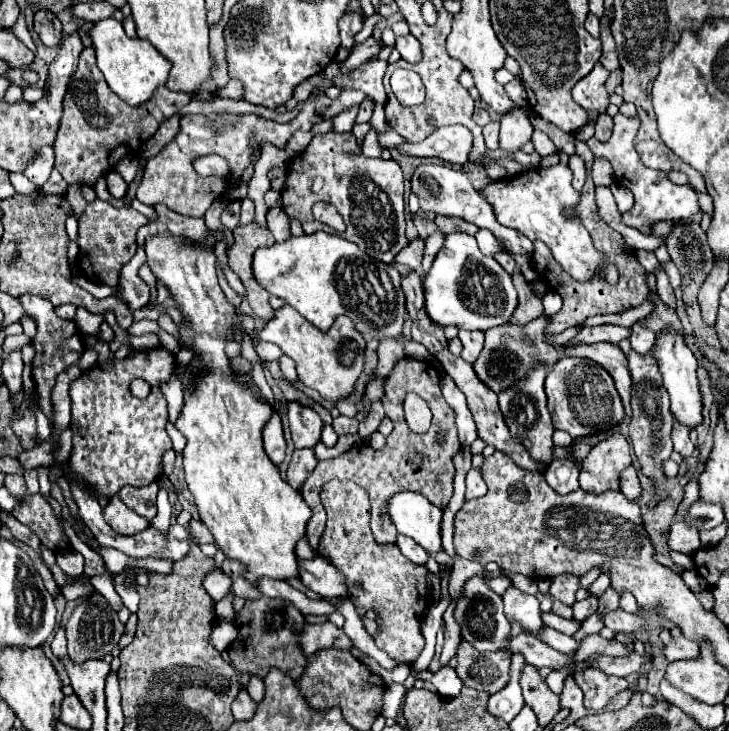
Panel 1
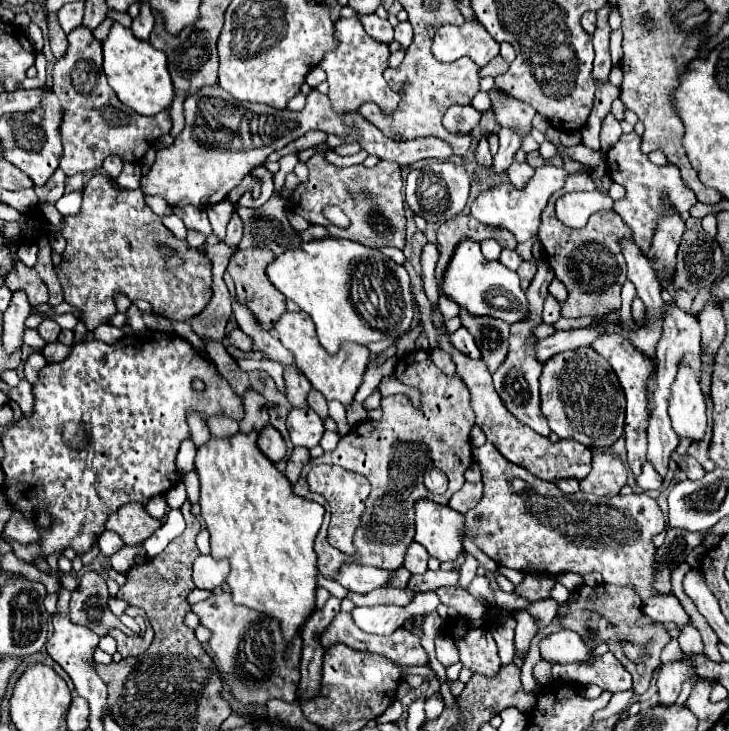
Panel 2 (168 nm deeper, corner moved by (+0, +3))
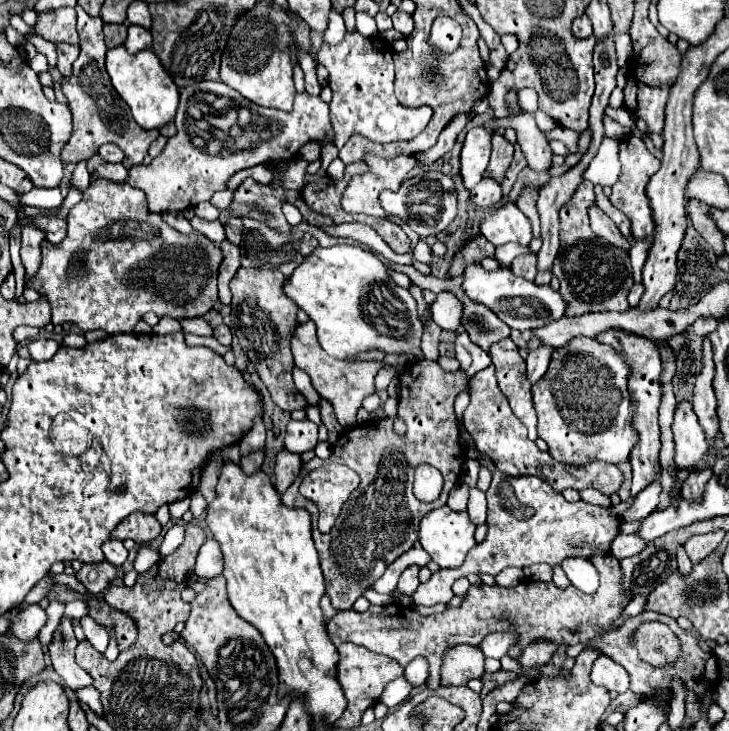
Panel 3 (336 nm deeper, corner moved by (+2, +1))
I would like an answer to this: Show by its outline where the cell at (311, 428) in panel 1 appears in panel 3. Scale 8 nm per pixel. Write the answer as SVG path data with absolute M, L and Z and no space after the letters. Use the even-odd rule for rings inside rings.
M310 419L302 421L290 421L288 431L286 431L286 449L292 453L302 455L304 451L310 451L318 443L318 425L312 423Z

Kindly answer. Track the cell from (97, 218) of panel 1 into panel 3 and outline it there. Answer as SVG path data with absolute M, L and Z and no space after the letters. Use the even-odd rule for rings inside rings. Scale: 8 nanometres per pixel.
M92 179L88 191L84 193L82 201L78 205L74 205L66 217L66 223L68 223L68 231L66 231L66 237L60 245L52 245L52 243L42 243L42 263L40 263L40 269L38 273L26 283L28 287L36 289L38 293L44 293L52 305L52 323L54 325L62 325L64 321L72 321L74 325L78 325L84 333L86 331L94 331L94 329L104 329L108 333L132 333L134 331L134 325L140 321L140 317L144 313L154 313L158 317L174 317L174 319L192 319L192 317L204 317L218 301L218 289L216 289L216 275L218 275L218 265L222 261L222 251L212 245L202 233L194 231L192 235L182 235L178 233L176 229L172 229L168 223L162 221L162 217L158 213L150 213L146 211L146 197L144 197L144 191L136 189L136 187L130 187L130 185L118 185L118 183L112 183L108 179ZM160 253L160 291L154 289L154 285L150 285L150 279L144 277L144 269L150 265L150 261ZM176 267L184 267L186 271L184 273L178 273Z

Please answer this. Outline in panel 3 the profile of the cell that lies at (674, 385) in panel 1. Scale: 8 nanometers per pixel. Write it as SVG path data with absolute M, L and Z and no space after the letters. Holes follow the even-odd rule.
M680 401L676 405L672 433L676 445L676 455L674 455L676 465L680 469L694 467L708 451L708 443L690 401Z

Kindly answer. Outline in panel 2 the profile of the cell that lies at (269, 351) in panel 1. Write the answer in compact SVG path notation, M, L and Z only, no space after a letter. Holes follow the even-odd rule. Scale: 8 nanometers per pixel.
M238 327L232 329L232 331L226 335L226 339L228 339L230 345L234 345L234 347L240 349L240 351L248 351L248 349L252 347L252 339L250 339L246 333L242 333Z

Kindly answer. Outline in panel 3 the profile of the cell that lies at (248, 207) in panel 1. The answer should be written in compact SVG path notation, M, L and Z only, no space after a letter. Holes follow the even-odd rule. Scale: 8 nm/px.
M228 239L222 241L220 247L222 247L222 253L224 253L224 259L222 259L222 267L218 271L218 293L220 293L220 303L228 305L230 303L228 283L240 267L240 251L238 251L238 245L230 243Z

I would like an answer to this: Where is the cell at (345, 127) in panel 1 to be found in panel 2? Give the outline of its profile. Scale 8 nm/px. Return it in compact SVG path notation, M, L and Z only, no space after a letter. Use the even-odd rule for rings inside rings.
M306 133L300 141L292 141L292 145L284 147L282 153L286 155L286 153L296 153L296 151L302 151L302 149L310 149L310 147L314 147L318 143L324 143L324 141L326 141L324 133Z

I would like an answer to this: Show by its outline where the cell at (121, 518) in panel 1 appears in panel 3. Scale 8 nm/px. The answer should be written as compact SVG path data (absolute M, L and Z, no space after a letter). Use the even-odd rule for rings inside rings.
M132 513L128 515L122 523L118 523L118 527L114 527L114 531L110 533L114 539L134 539L138 545L142 543L150 543L154 541L162 531L162 525L156 521L154 515L150 513Z

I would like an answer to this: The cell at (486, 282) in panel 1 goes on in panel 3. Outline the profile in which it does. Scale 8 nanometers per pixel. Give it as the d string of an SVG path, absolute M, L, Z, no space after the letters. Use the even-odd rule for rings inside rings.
M480 263L466 265L462 289L464 289L466 297L470 297L474 303L486 305L510 329L518 329L518 331L544 327L546 323L550 323L554 319L560 319L564 315L564 311L566 311L566 303L562 301L560 293L552 291L548 285L538 287L532 281L516 277L510 269L502 269L502 267L498 267L496 271L486 271Z

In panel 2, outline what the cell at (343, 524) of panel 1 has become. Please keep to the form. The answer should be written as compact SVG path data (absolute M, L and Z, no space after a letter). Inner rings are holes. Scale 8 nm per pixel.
M318 465L308 473L308 487L314 493L320 493L330 509L332 509L332 521L328 527L328 543L336 549L342 549L344 553L354 553L352 547L352 535L356 531L356 525L360 523L360 513L364 511L364 501L368 499L368 489L370 483L354 471L346 471L344 467L338 465Z

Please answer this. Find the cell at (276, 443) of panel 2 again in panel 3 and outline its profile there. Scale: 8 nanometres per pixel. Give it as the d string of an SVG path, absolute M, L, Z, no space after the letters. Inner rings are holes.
M256 449L256 451L250 451L250 453L242 455L240 465L242 465L242 469L250 475L250 473L254 473L256 469L260 469L260 467L262 467L264 457L266 457L266 451L264 451L264 449Z

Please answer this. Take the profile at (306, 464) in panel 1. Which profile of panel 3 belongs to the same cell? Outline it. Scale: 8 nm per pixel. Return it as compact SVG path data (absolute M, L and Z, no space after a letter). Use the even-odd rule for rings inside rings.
M282 449L276 457L276 469L274 469L274 485L276 485L276 491L278 493L284 493L290 483L294 483L294 479L298 477L300 473L300 467L302 467L302 461L300 461L300 455L294 455L286 449Z

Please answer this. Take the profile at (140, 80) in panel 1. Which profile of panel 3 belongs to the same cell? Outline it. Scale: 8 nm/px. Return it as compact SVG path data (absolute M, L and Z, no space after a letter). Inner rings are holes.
M124 45L108 49L106 53L106 71L110 75L112 87L130 107L136 123L144 129L160 129L168 121L174 119L178 107L178 87L164 71L158 55L154 51L144 49L138 53L128 53Z

